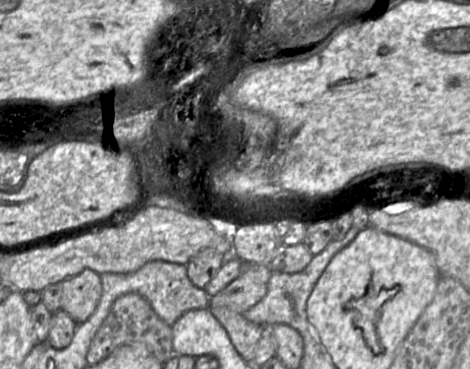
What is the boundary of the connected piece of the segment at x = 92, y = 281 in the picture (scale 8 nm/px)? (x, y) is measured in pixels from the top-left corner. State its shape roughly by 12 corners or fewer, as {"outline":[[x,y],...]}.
{"outline":[[85,269],[61,283],[61,310],[81,324],[102,295]]}

